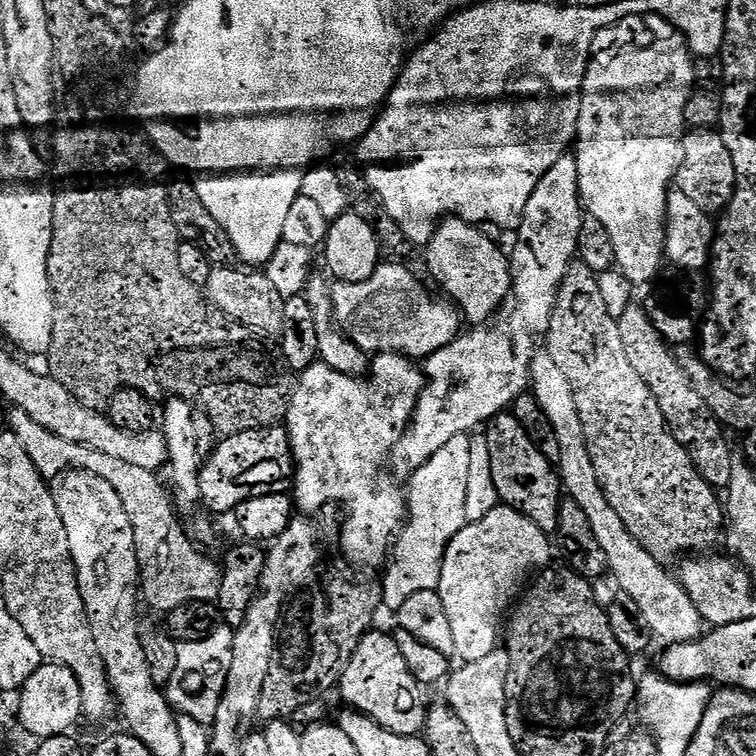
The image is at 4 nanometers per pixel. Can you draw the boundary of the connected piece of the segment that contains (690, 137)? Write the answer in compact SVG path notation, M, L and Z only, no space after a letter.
M698 128L683 133L674 188L675 191L686 194L687 198L690 198L711 218L719 217L720 213L727 208L736 189L736 171L719 131L711 128Z

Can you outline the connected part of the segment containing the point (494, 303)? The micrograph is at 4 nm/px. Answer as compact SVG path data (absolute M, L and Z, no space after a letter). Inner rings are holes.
M455 218L441 219L436 233L423 249L428 272L436 279L443 295L456 305L469 325L484 326L499 313L512 295L512 266L510 256L484 233L483 227L467 224Z

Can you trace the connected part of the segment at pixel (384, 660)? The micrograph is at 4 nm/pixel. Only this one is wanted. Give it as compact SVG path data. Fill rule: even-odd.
M370 630L358 642L358 650L354 650L354 658L340 675L338 693L345 700L349 709L368 716L378 726L390 730L399 736L419 736L424 731L424 714L426 699L422 693L422 686L406 670L406 662L398 651L394 638L387 631L376 632Z

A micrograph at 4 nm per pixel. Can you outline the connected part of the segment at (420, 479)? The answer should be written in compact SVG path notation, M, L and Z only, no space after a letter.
M467 435L455 436L434 454L434 458L427 460L417 472L412 473L406 484L406 519L400 535L390 553L390 563L383 573L382 604L389 613L395 612L404 605L413 594L422 590L437 591L440 587L442 562L448 549L448 544L464 529L468 523L466 518L466 486L469 481L470 442Z

